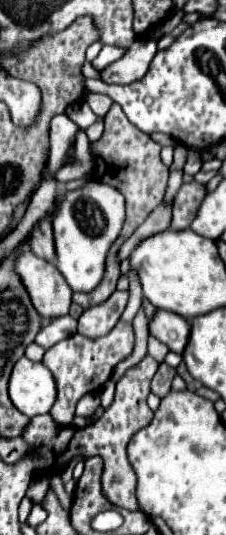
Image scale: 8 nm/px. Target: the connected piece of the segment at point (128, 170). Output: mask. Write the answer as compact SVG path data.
M114 105L106 113L104 133L98 141L94 141L90 145L90 153L92 153L92 161L94 161L94 167L96 167L94 173L92 173L92 179L94 181L100 179L100 183L106 183L106 185L118 189L124 195L124 199L126 199L126 221L124 221L122 233L118 235L118 239L110 247L110 253L106 255L106 273L104 273L98 289L94 289L94 293L74 293L74 297L72 297L72 301L78 303L84 309L106 301L114 293L118 277L120 277L120 265L116 261L118 249L144 223L144 219L162 203L164 193L166 193L166 185L168 185L168 167L160 159L160 145L154 143L150 139L150 135L146 135L138 127L134 127L128 121L128 117L122 113L120 105Z

